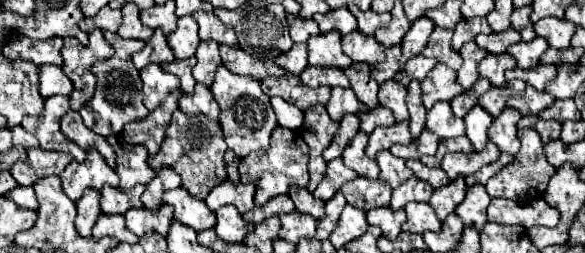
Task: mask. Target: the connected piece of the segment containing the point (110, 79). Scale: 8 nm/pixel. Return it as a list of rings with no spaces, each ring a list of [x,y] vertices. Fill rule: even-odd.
[[[104,32],[104,36],[114,46],[116,52],[110,60],[104,60],[104,62],[98,62],[92,66],[94,74],[98,78],[98,84],[96,84],[98,88],[96,88],[92,100],[80,108],[80,114],[82,114],[84,124],[88,124],[88,128],[96,130],[102,136],[112,136],[112,134],[120,134],[124,124],[136,122],[136,120],[142,120],[144,116],[148,116],[148,110],[142,104],[140,76],[138,76],[136,66],[132,64],[132,54],[140,52],[144,48],[144,42],[142,40],[126,40],[112,32]]]

